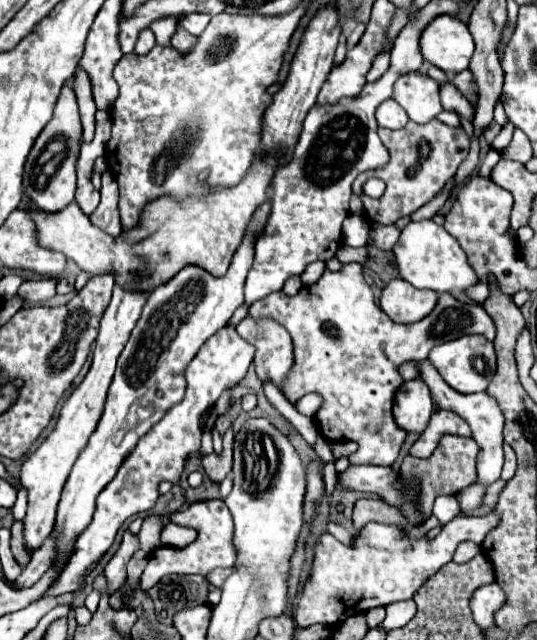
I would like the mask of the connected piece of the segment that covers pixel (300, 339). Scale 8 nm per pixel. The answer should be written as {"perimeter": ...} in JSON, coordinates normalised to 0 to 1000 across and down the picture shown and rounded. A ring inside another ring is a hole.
{"perimeter":[[[641,411],[633,423],[607,423],[585,445],[566,445],[547,464],[533,461],[529,455],[503,458],[499,464],[477,470],[462,483],[466,495],[503,495],[518,502],[544,527],[547,536],[547,577],[529,598],[529,617],[540,630],[551,630],[570,614],[596,614],[603,620],[600,636],[588,645],[596,673],[615,689],[663,689],[667,705],[652,711],[652,723],[663,727],[730,727],[737,720],[745,698],[752,692],[756,677],[737,667],[730,655],[730,633],[734,633],[734,614],[752,598],[741,586],[741,570],[752,564],[782,564],[793,561],[801,545],[831,536],[838,530],[853,530],[872,520],[894,520],[909,533],[920,530],[920,505],[912,492],[901,486],[898,477],[872,477],[857,473],[838,458],[823,458],[816,467],[816,477],[808,486],[790,495],[778,505],[749,508],[734,505],[719,495],[719,489],[693,470],[693,452],[674,433],[674,414],[670,411]]]}

